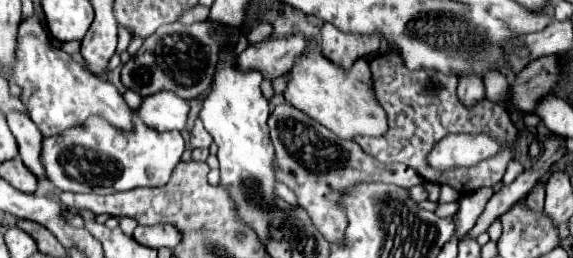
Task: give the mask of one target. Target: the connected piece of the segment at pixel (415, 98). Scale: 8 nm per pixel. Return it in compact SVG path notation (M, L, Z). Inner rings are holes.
M388 50L384 54L378 54L370 60L372 70L372 88L374 98L388 114L388 130L382 136L354 136L354 142L362 146L362 150L370 156L374 156L380 162L402 162L416 170L426 182L438 182L448 184L460 194L472 194L478 188L492 188L498 184L504 176L506 164L512 158L512 142L516 138L516 128L510 120L510 114L504 106L498 106L490 100L480 100L474 104L474 108L466 108L462 100L458 100L456 86L458 76L456 74L444 74L434 72L426 68L418 68L416 72L410 72L406 64L402 64L396 50ZM452 132L470 132L470 134L492 134L500 144L502 152L494 158L488 158L480 162L476 168L458 168L454 172L438 172L428 166L426 154L432 150L432 146Z

